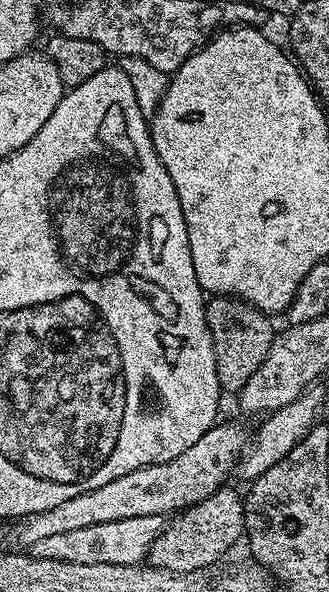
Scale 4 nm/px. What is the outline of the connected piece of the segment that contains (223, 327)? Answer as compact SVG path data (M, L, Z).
M214 295L206 302L206 322L214 344L216 359L216 379L220 383L223 394L237 395L244 383L252 379L256 367L264 363L264 355L272 347L276 336L276 328L267 314L261 313L255 305L241 301L229 295Z

